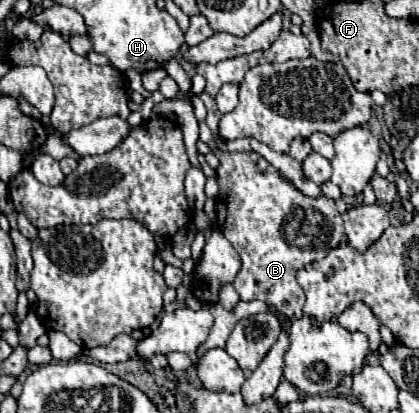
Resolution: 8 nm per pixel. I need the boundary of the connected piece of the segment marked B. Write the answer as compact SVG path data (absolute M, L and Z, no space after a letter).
M214 149L220 159L220 167L216 169L216 179L220 185L220 193L216 197L216 217L218 229L222 235L234 245L242 259L242 269L234 279L234 289L240 295L240 301L260 299L274 305L288 319L298 319L304 307L304 291L296 281L296 273L300 269L310 267L314 261L328 255L328 251L336 249L342 241L344 227L342 215L336 211L336 203L328 197L310 199L302 195L298 189L290 187L278 169L274 169L264 157L256 153L222 153Z

